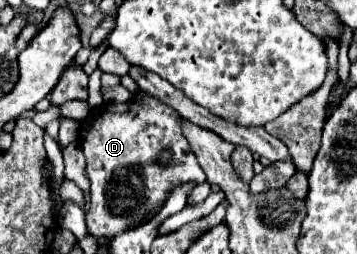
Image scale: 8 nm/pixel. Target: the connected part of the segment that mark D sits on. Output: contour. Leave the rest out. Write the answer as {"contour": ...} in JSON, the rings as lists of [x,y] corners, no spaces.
{"contour":[[[138,89],[134,99],[128,103],[104,103],[100,107],[90,109],[90,115],[84,119],[80,129],[80,145],[86,155],[86,173],[90,179],[90,213],[86,217],[88,229],[96,237],[108,237],[124,233],[136,225],[140,225],[148,213],[158,207],[162,201],[170,197],[170,193],[188,183],[198,181],[204,183],[206,175],[198,165],[180,125],[178,113],[168,105],[160,103],[150,93]]]}

